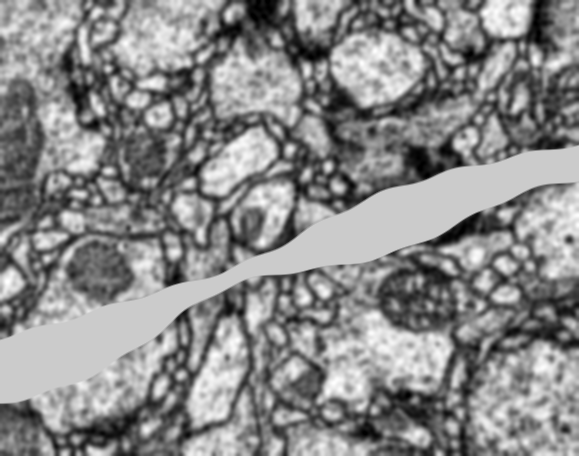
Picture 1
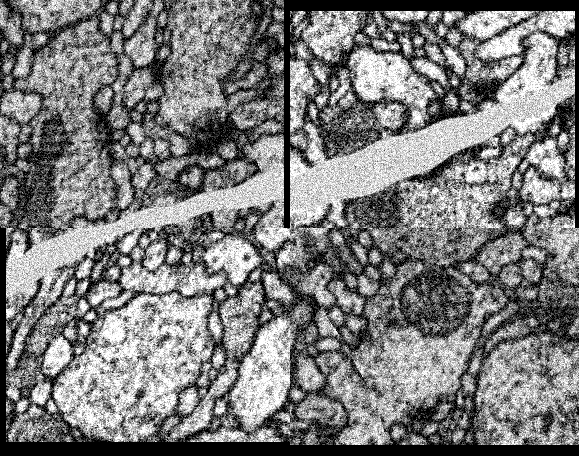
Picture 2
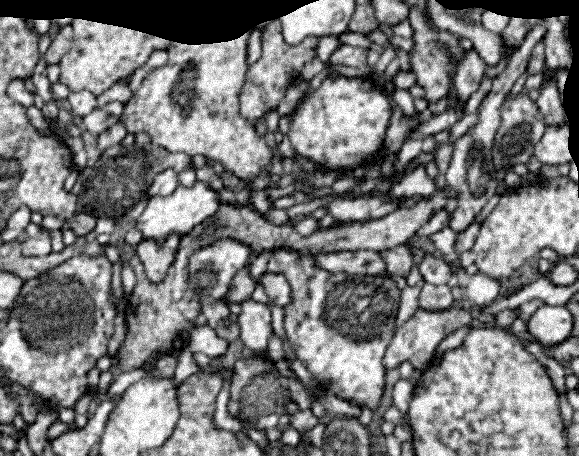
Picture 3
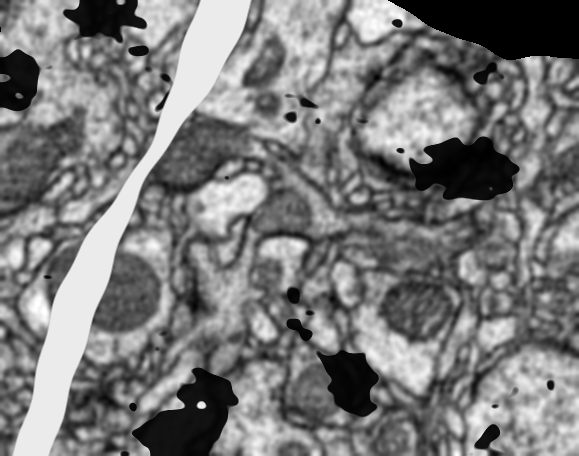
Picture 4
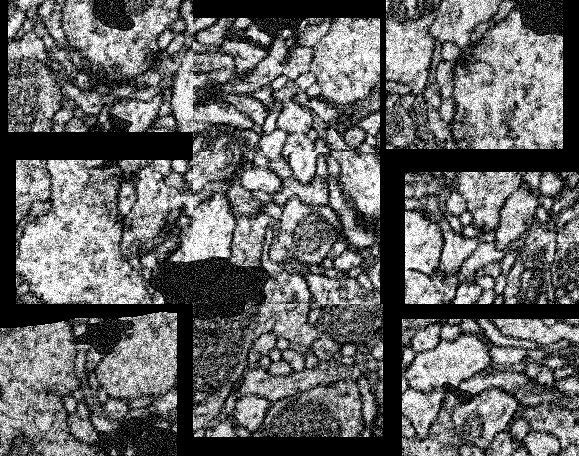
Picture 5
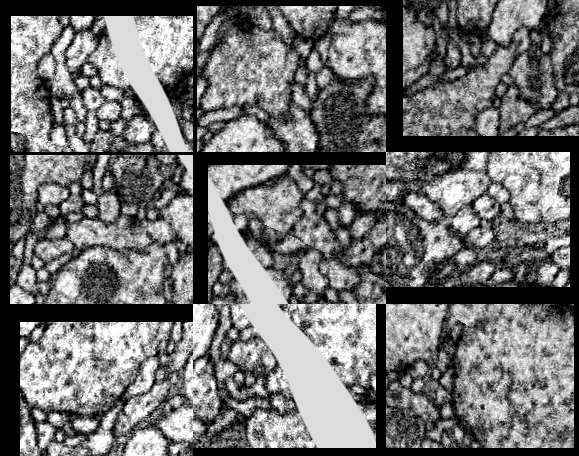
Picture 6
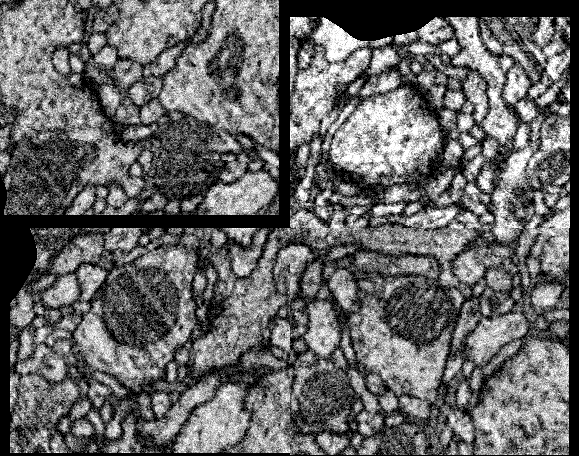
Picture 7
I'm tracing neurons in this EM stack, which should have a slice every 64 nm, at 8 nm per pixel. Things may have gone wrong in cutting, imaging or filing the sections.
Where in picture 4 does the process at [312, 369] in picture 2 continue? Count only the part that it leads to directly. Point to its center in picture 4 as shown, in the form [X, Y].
[261, 325]

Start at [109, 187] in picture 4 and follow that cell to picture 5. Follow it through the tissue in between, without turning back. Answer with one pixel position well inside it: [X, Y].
[278, 368]

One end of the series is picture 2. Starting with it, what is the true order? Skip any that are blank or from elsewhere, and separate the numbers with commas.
2, 6, 1, 5, 3, 7, 4

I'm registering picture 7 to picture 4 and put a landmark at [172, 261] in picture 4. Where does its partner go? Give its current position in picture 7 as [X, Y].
[192, 272]

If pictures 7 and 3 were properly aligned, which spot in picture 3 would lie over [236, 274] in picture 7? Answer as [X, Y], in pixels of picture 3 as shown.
[151, 279]

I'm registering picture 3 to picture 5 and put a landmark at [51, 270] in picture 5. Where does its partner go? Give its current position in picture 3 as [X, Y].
[174, 122]

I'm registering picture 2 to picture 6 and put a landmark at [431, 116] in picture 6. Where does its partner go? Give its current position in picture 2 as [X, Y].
[445, 205]

